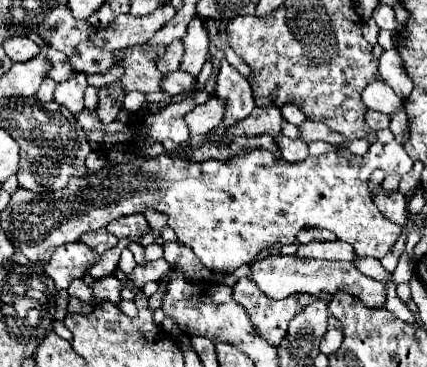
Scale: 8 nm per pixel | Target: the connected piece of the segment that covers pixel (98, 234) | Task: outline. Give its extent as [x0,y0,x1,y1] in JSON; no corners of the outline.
[79,227,119,253]

